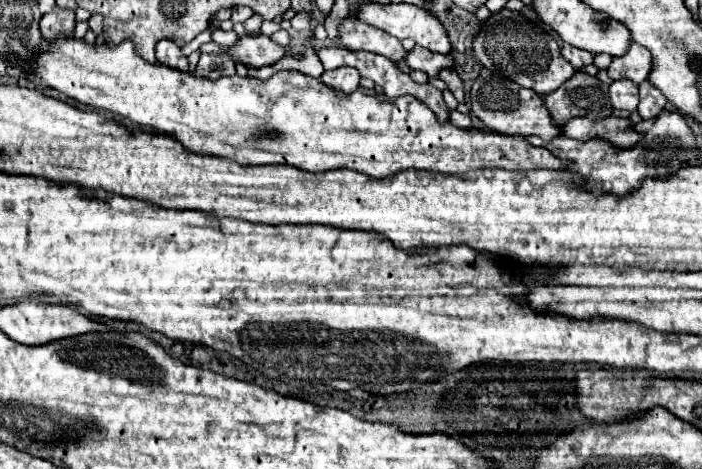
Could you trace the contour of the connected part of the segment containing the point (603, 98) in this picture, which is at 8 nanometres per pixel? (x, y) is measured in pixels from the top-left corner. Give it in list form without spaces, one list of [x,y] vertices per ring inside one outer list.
[[[575,72],[559,90],[543,96],[551,118],[557,124],[565,124],[571,118],[607,118],[611,116],[609,86],[595,76]]]

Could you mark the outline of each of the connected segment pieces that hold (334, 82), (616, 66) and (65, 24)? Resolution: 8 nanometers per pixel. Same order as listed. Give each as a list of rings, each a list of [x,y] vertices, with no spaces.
[[[349,66],[345,68],[339,68],[339,70],[331,70],[331,72],[325,72],[321,76],[321,82],[335,88],[335,90],[341,90],[341,92],[353,92],[357,86],[359,86],[359,72],[357,70],[351,70]]]
[[[631,42],[623,56],[615,56],[611,60],[607,74],[611,80],[627,78],[633,80],[635,84],[641,84],[647,80],[649,70],[651,70],[651,54],[643,46]]]
[[[55,6],[53,12],[41,18],[41,34],[45,42],[55,42],[57,38],[71,38],[75,30],[75,12]]]

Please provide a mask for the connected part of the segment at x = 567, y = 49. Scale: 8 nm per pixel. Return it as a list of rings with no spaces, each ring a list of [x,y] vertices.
[[[563,44],[563,46],[561,46],[561,54],[563,54],[563,58],[567,58],[577,70],[583,68],[583,66],[587,66],[587,64],[591,64],[591,62],[593,62],[593,56],[595,56],[595,54],[587,52],[587,50],[579,50],[579,48],[571,46],[571,44]]]

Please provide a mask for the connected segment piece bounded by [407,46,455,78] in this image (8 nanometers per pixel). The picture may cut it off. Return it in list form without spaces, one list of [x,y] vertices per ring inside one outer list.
[[[415,46],[413,52],[407,54],[407,64],[413,70],[423,70],[431,78],[439,78],[439,72],[445,68],[453,68],[455,60],[449,54],[443,56],[443,54],[431,52],[431,50],[423,50],[421,46]]]

